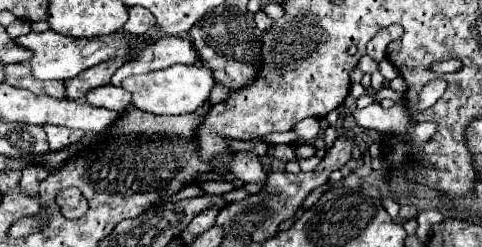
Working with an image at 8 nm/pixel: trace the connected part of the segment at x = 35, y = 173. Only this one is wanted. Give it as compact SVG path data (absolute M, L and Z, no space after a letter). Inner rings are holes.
M31 167L31 169L25 169L23 175L21 175L21 183L19 183L19 189L27 195L39 195L39 183L49 175L47 169L43 167Z

